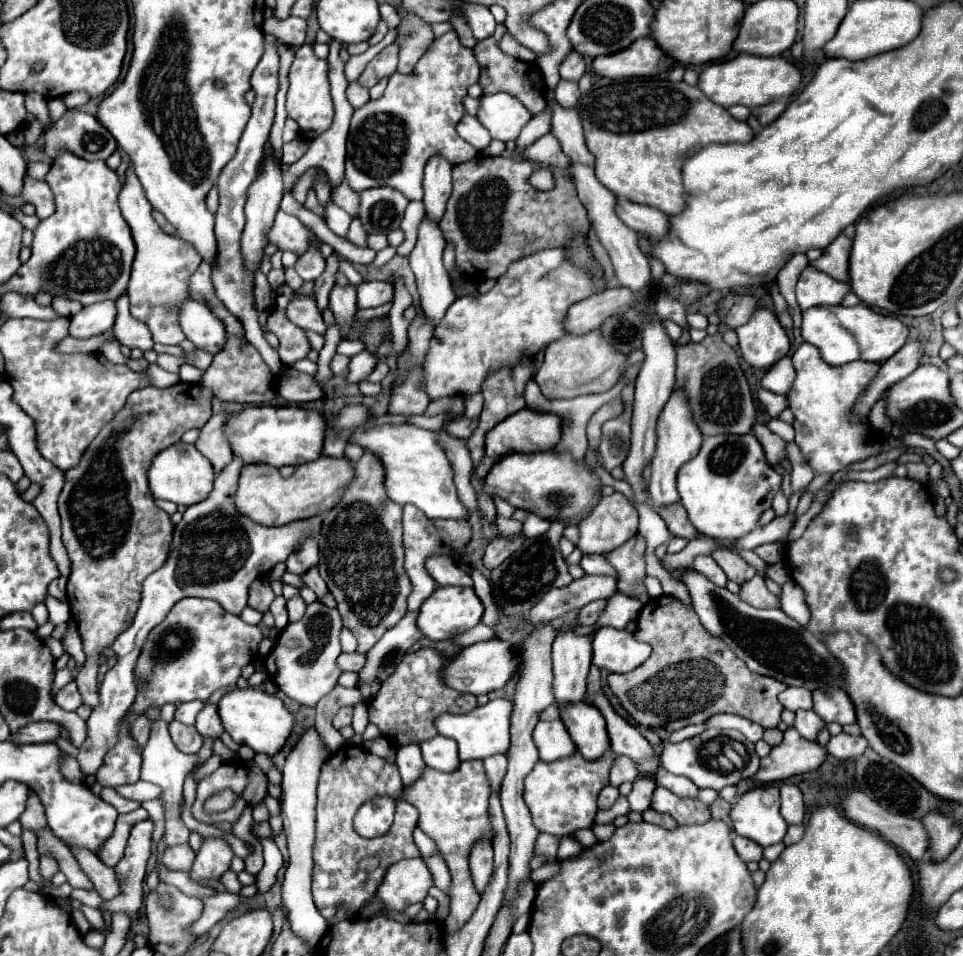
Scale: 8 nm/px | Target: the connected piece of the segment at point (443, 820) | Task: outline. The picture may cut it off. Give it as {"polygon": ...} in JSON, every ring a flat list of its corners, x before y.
{"polygon":[[463,761,451,773,425,767,421,777,413,785,405,785,401,789,401,799,413,803,419,809,419,827,437,843,451,871,451,913,443,923,445,935,457,933,479,905,479,893,471,885,471,873,467,861,473,843,479,841,483,835,491,837,491,825,487,813,489,793,491,789,481,761]]}

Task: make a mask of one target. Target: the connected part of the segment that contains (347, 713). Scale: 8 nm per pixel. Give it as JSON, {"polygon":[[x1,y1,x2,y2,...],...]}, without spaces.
{"polygon":[[341,707,341,711,337,711,337,715,333,717,333,727,341,729,345,725,351,725,351,717,353,717,353,707]]}

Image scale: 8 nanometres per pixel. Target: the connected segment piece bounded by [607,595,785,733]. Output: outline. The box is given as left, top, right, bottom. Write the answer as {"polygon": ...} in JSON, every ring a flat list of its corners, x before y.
{"polygon":[[661,595,657,599,647,601,637,617,635,637,639,641,651,643,653,647,651,657,637,669,623,673,623,675,613,673,607,679,609,679,611,691,619,697,621,705,643,727,649,727,649,729,665,727,671,733,687,725,703,723,711,715,717,715,717,713,741,715,753,723,759,723,761,727,777,727,777,723,781,721,779,715,783,711,783,705,777,701,777,695,785,689,785,683,777,683,777,679,751,673,745,667,745,663,741,663,741,659,737,659,733,651,729,651,729,647,721,639,709,635,709,631,697,619,693,605,685,605,671,595]]}

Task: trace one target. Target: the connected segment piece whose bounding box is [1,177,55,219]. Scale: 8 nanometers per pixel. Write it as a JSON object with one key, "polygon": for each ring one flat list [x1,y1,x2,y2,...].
{"polygon":[[25,177,25,187,23,193,17,199,9,199,5,195,1,195,1,199,11,205,11,207,21,207,23,203,33,203,37,209,37,217,39,219,47,219,49,215,55,213,55,201,53,201,53,193,49,189,49,185,45,181,35,181]]}

